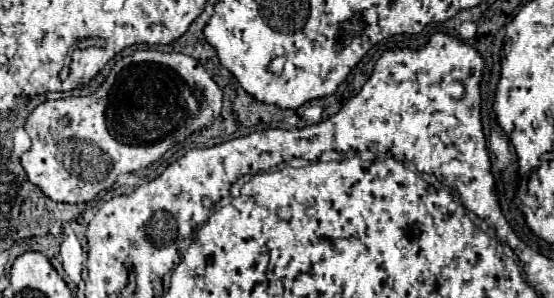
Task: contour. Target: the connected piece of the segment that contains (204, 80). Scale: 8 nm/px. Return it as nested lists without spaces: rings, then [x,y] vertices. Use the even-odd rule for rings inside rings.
[[[136,51],[134,55],[130,57],[122,57],[110,71],[108,79],[100,85],[100,89],[90,95],[90,97],[68,97],[68,99],[60,99],[60,101],[46,101],[42,105],[38,105],[34,109],[34,113],[28,117],[26,121],[26,131],[30,133],[30,139],[32,139],[32,149],[28,153],[24,153],[20,159],[22,159],[22,167],[28,175],[28,179],[38,185],[42,189],[42,193],[46,193],[46,197],[50,197],[52,201],[62,201],[62,203],[86,203],[86,201],[92,201],[102,189],[114,185],[114,181],[124,175],[124,173],[132,173],[132,171],[138,171],[138,169],[146,169],[148,165],[152,165],[154,161],[158,161],[172,145],[180,143],[184,137],[188,137],[192,131],[196,131],[198,127],[210,127],[212,121],[220,115],[222,111],[222,89],[218,87],[218,83],[212,79],[212,75],[204,69],[204,65],[200,65],[196,59],[188,57],[188,55],[182,55],[182,53],[162,53],[162,51]]]

